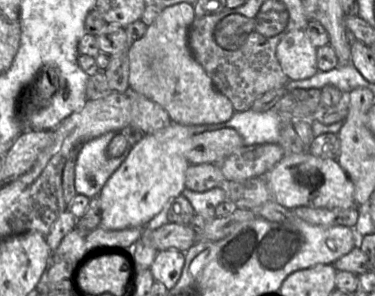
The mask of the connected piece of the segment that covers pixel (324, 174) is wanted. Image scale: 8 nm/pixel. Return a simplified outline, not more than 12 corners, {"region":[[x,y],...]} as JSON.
{"region":[[286,154],[263,175],[294,209],[355,207],[337,160]]}

